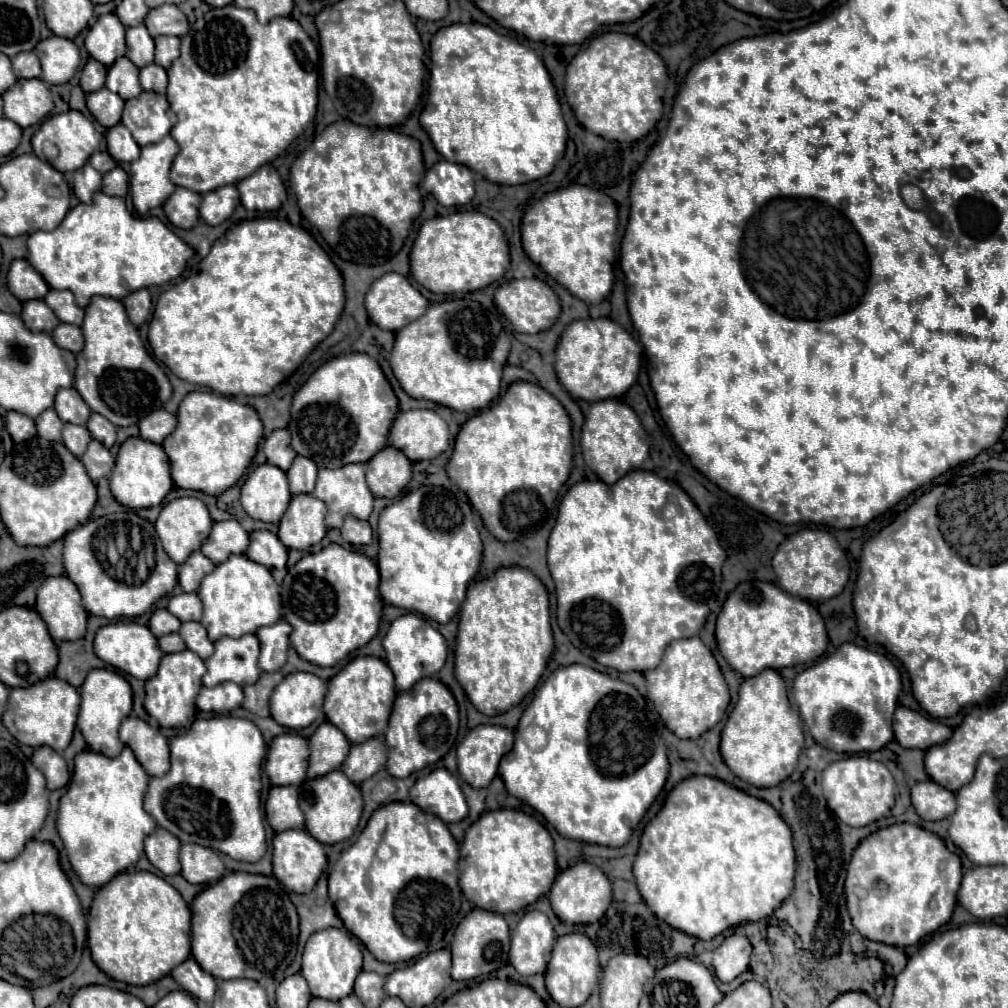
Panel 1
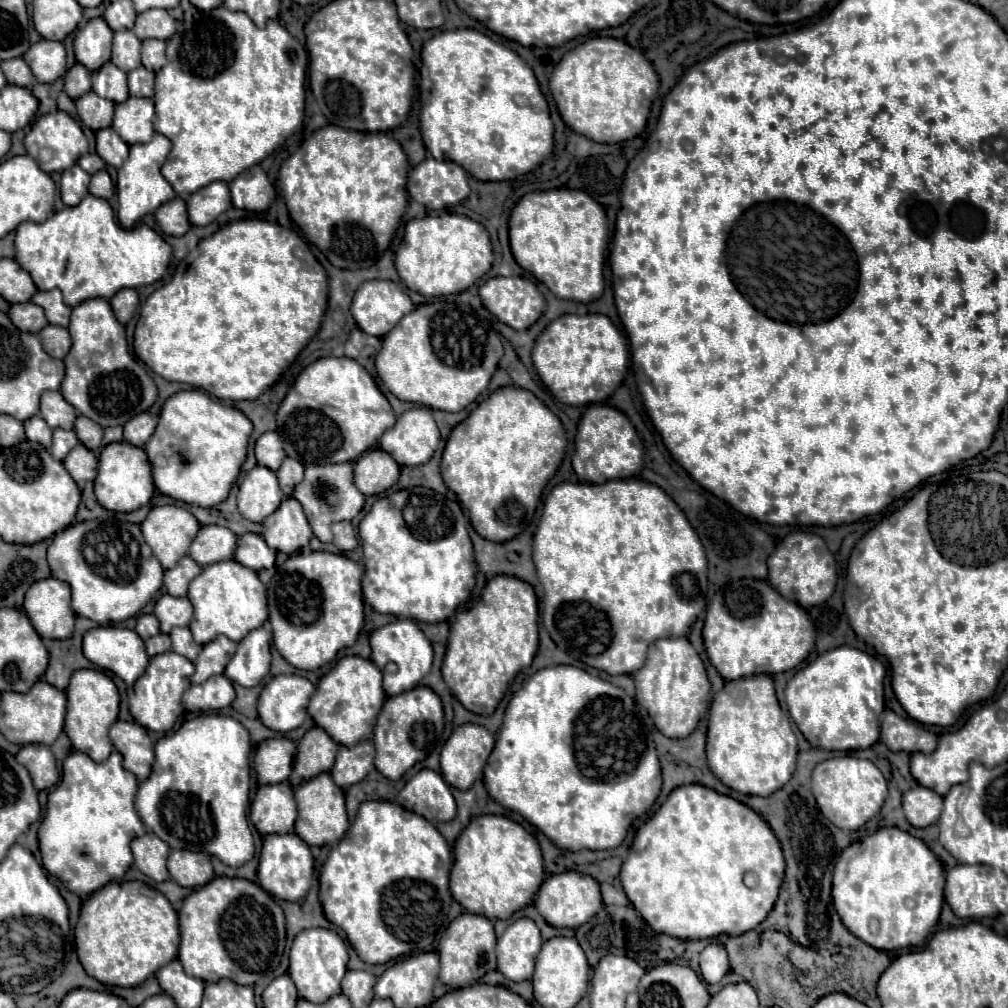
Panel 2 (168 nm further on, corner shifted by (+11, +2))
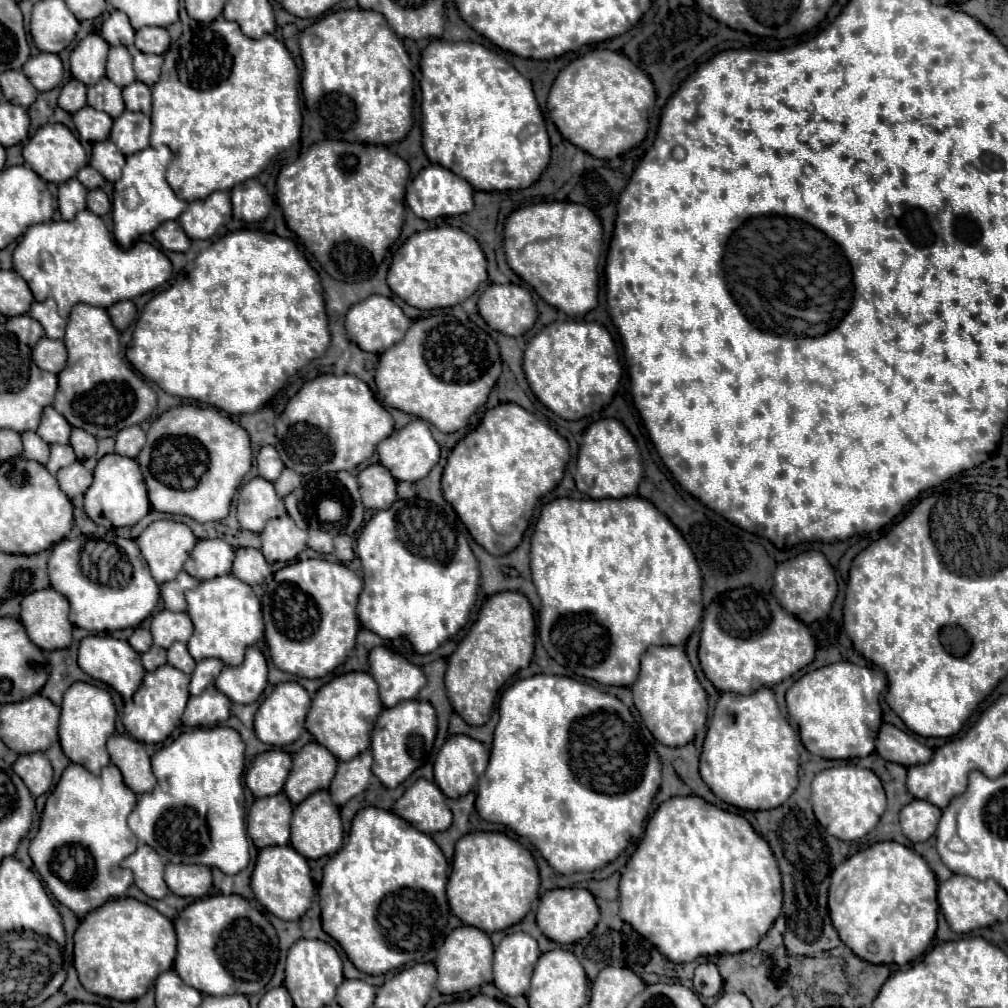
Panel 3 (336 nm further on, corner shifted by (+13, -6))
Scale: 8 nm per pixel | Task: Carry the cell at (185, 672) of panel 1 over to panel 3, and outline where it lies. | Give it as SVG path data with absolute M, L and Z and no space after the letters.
M164 664L162 668L156 668L154 672L146 672L144 682L138 688L138 692L134 694L132 704L128 704L122 714L122 722L124 722L126 730L132 734L132 738L142 740L146 744L164 742L176 728L176 722L180 720L180 716L186 708L186 702L190 696L188 686L190 686L190 678L182 670L178 670L170 664Z

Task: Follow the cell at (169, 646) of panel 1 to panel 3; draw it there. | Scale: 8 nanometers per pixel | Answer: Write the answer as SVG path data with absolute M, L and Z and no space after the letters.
M152 646L148 652L142 654L142 664L144 664L146 670L154 670L154 668L166 664L166 650Z

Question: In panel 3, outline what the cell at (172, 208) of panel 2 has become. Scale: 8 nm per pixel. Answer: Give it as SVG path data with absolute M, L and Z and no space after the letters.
M176 220L160 224L154 230L154 238L162 244L164 250L186 252L190 248L190 238L186 236L186 232L182 232L182 228L180 228L180 224Z

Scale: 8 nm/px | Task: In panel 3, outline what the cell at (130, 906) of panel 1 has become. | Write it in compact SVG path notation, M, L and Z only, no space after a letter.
M114 898L80 922L74 934L74 966L88 992L114 1000L136 1000L158 974L172 968L176 948L174 926L164 914L134 898Z

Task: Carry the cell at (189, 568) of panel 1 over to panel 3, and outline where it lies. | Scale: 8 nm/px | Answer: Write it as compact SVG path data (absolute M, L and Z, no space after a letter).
M180 572L174 580L160 584L160 594L166 602L168 610L174 612L184 612L186 610L186 600L184 600L184 592L190 588L196 588L198 580L194 576L190 576L188 572Z

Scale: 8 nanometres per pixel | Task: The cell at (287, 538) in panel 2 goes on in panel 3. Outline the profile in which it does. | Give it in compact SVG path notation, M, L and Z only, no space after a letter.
M288 514L270 520L260 532L260 538L262 554L270 564L294 560L302 550L306 550L306 532L302 532Z

